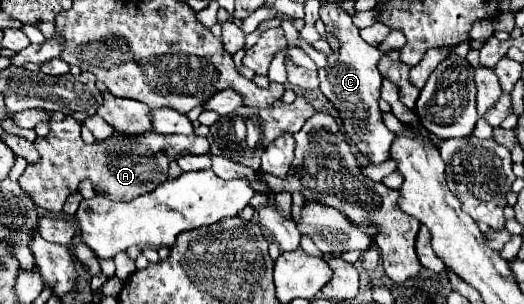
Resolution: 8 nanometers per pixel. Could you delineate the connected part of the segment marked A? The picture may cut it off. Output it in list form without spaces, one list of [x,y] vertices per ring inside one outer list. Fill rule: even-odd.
[[[62,111],[52,113],[50,117],[50,133],[46,137],[38,137],[34,141],[40,163],[32,163],[26,167],[22,177],[18,179],[22,191],[30,193],[34,203],[42,209],[52,209],[52,213],[62,213],[64,201],[68,195],[72,195],[78,189],[78,183],[82,179],[90,179],[94,189],[102,195],[106,195],[112,201],[132,201],[138,195],[144,195],[152,189],[156,189],[162,181],[168,179],[168,165],[170,161],[182,157],[182,155],[204,155],[208,153],[208,139],[200,135],[160,135],[160,133],[148,133],[148,135],[112,135],[104,139],[100,145],[86,145],[80,137],[80,123],[72,115],[64,115]]]

